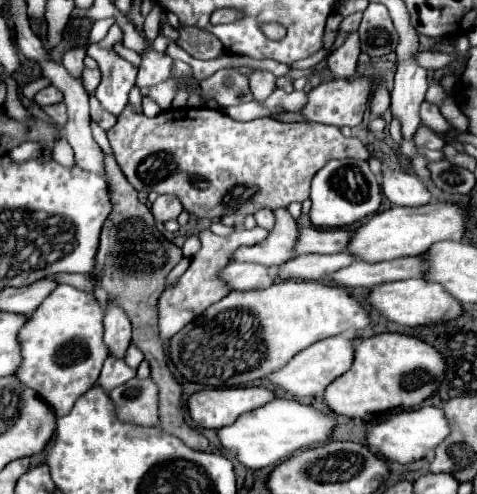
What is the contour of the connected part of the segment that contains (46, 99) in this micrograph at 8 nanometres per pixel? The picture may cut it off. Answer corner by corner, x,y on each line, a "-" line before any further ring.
48,86
48,88
40,90
40,92
34,96
34,100
36,100
38,106
46,106
46,104
58,104
58,102
62,102
64,96
62,96
62,92
60,92
58,88

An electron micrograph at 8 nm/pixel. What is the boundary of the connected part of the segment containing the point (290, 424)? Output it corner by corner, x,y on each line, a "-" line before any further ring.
272,400
252,412
242,414
234,424
224,426
218,430
218,440
222,448
234,452
236,460
242,462
242,466
248,468
266,468
266,466
276,466
278,462
290,458
294,452
310,448
310,446
320,446
326,442
336,426
336,420
326,414
318,412
312,406
300,404
298,400

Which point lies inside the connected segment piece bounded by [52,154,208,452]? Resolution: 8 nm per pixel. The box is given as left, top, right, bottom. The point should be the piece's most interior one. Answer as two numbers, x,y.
133,258

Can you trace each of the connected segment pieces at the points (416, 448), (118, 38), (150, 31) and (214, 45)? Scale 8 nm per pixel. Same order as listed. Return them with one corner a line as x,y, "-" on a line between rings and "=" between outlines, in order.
418,408
418,410
400,410
390,414
386,420
374,424
372,428
368,428
366,432
366,446
380,458
388,460
388,462
400,462
400,464
408,464
408,462
416,462
424,456
426,448
434,448
438,446
438,442
442,442
442,438
446,438
446,434
450,434
448,422
442,414
440,408
=
111,26
104,40
90,44
86,50
86,54
92,56
102,70
102,82
96,88
94,96
114,116
122,114
128,102
128,92
134,86
134,78
138,70
132,62
124,60
114,50
116,44
122,44
122,36
124,32
120,26
=
155,5
151,12
147,15
144,22
144,33
146,34
146,38
154,41
156,36
159,34
160,27
160,19
162,13
165,10
159,5
=
180,26
178,46
184,48
192,58
198,58
198,60
212,60
224,52
222,42
214,34
198,26

